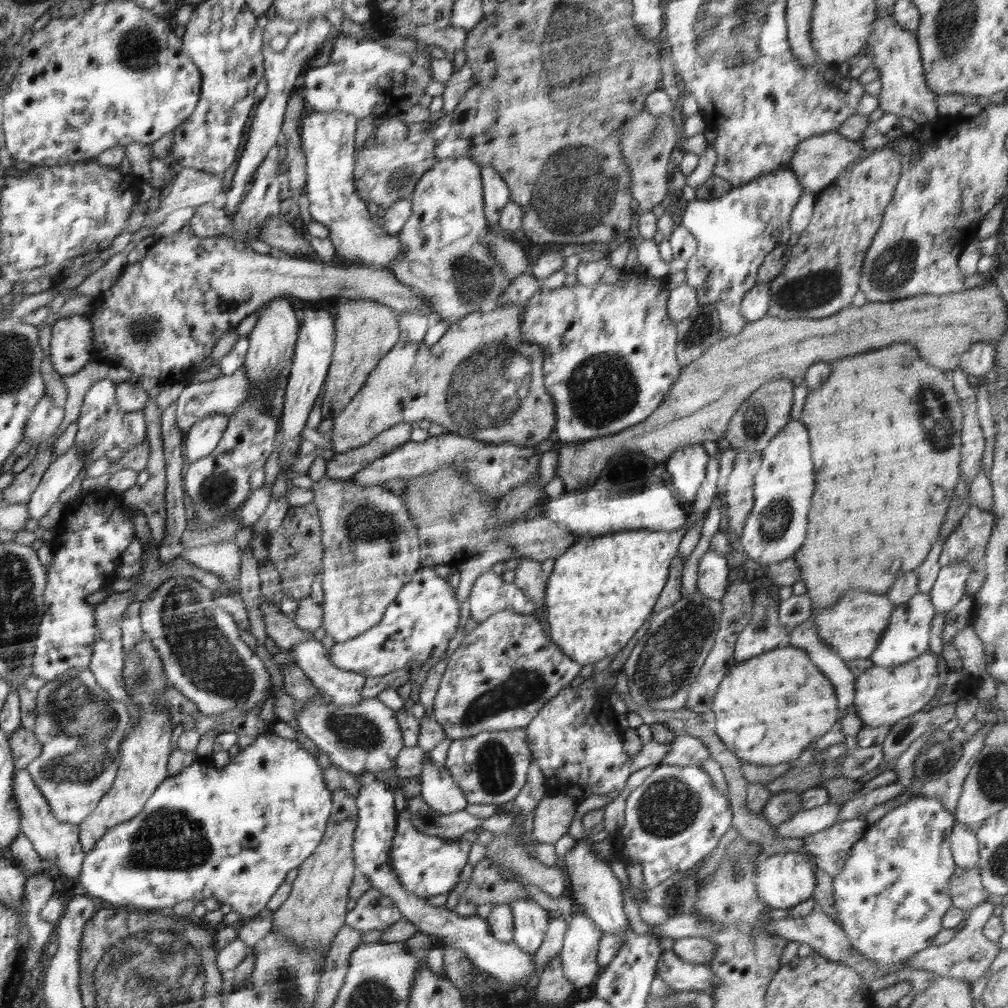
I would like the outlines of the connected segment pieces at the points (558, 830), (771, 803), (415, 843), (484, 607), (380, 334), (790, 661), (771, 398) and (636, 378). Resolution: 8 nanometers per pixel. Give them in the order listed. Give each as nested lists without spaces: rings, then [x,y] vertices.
[[[544,796],[534,809],[532,835],[538,842],[555,844],[560,837],[574,831],[577,807],[572,796]]]
[[[778,792],[778,794],[770,794],[768,802],[762,808],[762,816],[770,822],[772,827],[776,828],[801,810],[803,810],[802,793]]]
[[[408,808],[397,814],[396,834],[392,838],[392,867],[398,873],[402,887],[408,893],[427,899],[432,895],[438,896],[438,894],[450,892],[460,882],[460,876],[467,868],[466,861],[471,842],[458,838],[447,840],[422,834],[414,828],[410,817],[412,814],[408,812]]]
[[[486,570],[476,578],[468,598],[470,617],[482,622],[500,610],[512,610],[518,614],[531,614],[537,610],[537,602],[528,599],[512,582],[504,582],[502,576]]]
[[[341,299],[335,318],[335,330],[335,345],[323,386],[321,410],[323,420],[330,423],[360,392],[370,372],[376,368],[376,364],[399,342],[398,337],[401,332],[398,318],[390,306],[376,300],[364,299]]]
[[[789,644],[778,646],[774,650],[765,652],[760,656],[755,656],[750,660],[742,661],[732,667],[732,670],[728,672],[728,676],[722,679],[718,687],[718,692],[714,695],[711,711],[715,716],[716,733],[718,737],[720,737],[720,740],[728,747],[728,750],[734,752],[740,760],[746,763],[764,766],[792,762],[797,764],[797,759],[800,754],[808,748],[811,748],[814,744],[817,744],[821,736],[835,729],[835,725],[839,720],[836,692],[830,679],[810,660],[810,656],[808,656],[808,653],[804,649],[793,647]]]
[[[780,378],[770,380],[750,396],[740,406],[728,423],[724,438],[736,452],[755,451],[760,454],[768,447],[770,440],[776,436],[791,420],[794,382],[792,379]]]
[[[637,274],[632,282],[619,278],[614,283],[598,281],[570,287],[563,284],[557,289],[542,287],[542,282],[544,279],[538,279],[538,289],[524,307],[520,332],[524,342],[537,344],[544,353],[544,384],[554,404],[554,430],[559,442],[576,443],[615,435],[648,418],[660,406],[683,369],[676,358],[677,322],[668,316],[670,289],[664,278]]]

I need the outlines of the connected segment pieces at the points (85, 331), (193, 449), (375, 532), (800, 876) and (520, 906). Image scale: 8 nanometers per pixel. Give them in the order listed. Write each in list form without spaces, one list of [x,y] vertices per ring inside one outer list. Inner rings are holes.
[[[70,315],[58,319],[52,325],[50,362],[52,368],[60,375],[68,376],[82,371],[90,360],[90,350],[94,350],[94,324],[90,324],[90,318],[84,318],[84,315]]]
[[[212,414],[193,424],[190,430],[184,433],[183,452],[186,462],[195,462],[213,452],[226,430],[228,421],[224,414]]]
[[[324,476],[319,482],[314,482],[311,492],[314,492],[314,504],[317,506],[319,511],[319,520],[321,523],[322,530],[322,546],[324,548],[324,554],[322,557],[321,564],[321,578],[322,578],[322,590],[324,591],[324,601],[323,601],[323,619],[322,628],[326,630],[328,636],[332,636],[333,642],[335,644],[344,644],[356,636],[364,634],[368,628],[376,626],[382,620],[388,605],[392,604],[392,601],[396,599],[398,592],[410,581],[414,572],[422,566],[419,555],[421,549],[418,544],[418,532],[416,526],[410,521],[410,515],[406,513],[406,504],[402,500],[401,496],[395,496],[389,490],[382,488],[381,485],[360,487],[353,484],[352,481],[336,481],[331,480]]]
[[[787,850],[774,856],[765,857],[756,867],[756,892],[771,910],[789,909],[809,900],[816,888],[816,864],[812,856]]]
[[[518,898],[507,903],[512,909],[513,943],[520,950],[535,953],[543,944],[549,923],[549,912],[529,898]]]

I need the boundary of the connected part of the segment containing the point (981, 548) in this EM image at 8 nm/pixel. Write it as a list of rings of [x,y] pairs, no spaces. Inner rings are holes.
[[[970,507],[960,526],[945,540],[938,564],[945,567],[952,562],[968,562],[975,566],[985,555],[995,519],[991,511]]]

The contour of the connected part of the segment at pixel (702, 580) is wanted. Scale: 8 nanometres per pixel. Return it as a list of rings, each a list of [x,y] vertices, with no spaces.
[[[708,550],[698,563],[697,589],[710,599],[720,600],[730,587],[728,581],[729,564],[725,555]]]

